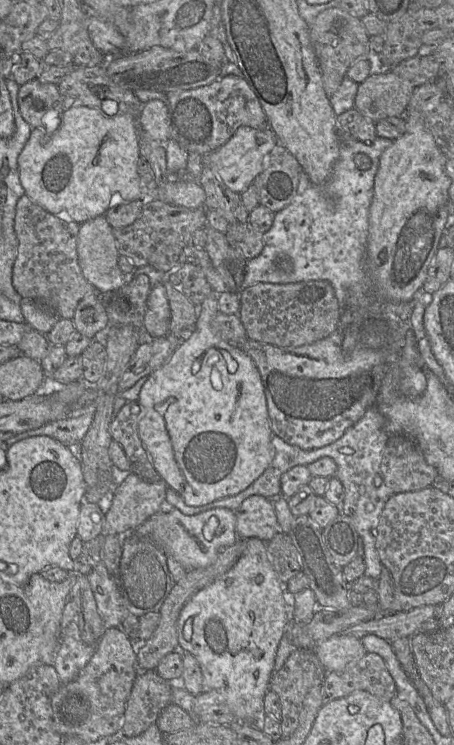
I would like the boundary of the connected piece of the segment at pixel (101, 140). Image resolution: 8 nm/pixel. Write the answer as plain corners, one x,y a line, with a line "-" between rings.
74,106
63,110
60,117
46,127
33,128
18,157
19,177
25,194
46,211
66,221
83,224
85,221
117,205
134,200
157,199
171,205
187,208
204,207
206,194
197,181
184,178
169,179
165,184
144,186
137,166
140,158
137,119
131,114
108,116
100,108

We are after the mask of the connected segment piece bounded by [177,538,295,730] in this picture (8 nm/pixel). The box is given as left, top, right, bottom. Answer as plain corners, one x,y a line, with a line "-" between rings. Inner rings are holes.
259,538
246,540
246,549
235,565
212,584
195,593
182,608
177,633
179,645
198,661
204,691
217,690
240,722
261,728
266,716
264,698
270,689
273,667
286,625
294,617
294,595
285,592
282,581
270,562
267,543

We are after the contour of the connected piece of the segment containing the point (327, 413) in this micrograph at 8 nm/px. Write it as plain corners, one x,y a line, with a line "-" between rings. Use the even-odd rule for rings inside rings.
366,319
362,324
342,326
328,337
299,347
278,347
252,339
236,345
251,357
265,389
273,434
304,450
327,446
374,406
385,374
396,363
406,344
409,323
401,319

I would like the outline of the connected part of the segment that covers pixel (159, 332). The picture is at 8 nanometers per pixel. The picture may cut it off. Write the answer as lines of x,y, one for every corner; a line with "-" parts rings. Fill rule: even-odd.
163,282
154,286
148,296
144,317
144,330
151,337
161,337
169,333
171,311

